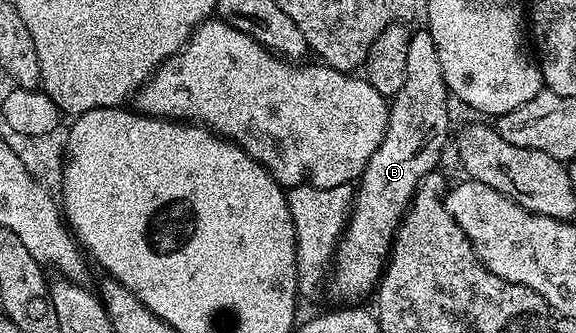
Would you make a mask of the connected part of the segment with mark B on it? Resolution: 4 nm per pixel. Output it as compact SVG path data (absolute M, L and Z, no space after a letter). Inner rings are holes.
M412 31L405 61L405 82L401 90L390 97L385 138L381 138L381 146L377 146L357 181L347 227L335 247L329 284L343 299L340 301L359 302L362 296L370 297L374 293L383 275L385 257L391 251L395 231L403 221L421 178L440 167L449 127L448 95L447 83L441 74L441 58L437 58L437 46L433 46L430 32Z

